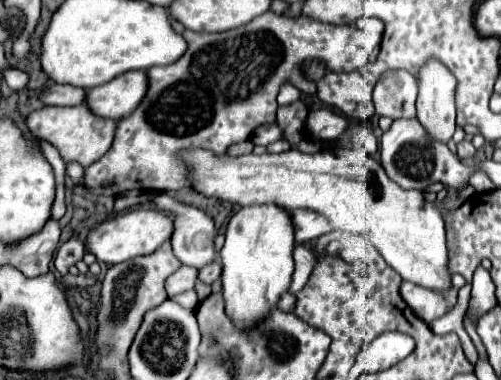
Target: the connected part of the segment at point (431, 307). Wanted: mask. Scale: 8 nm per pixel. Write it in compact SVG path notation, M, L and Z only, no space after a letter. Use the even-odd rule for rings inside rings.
M401 283L401 297L405 299L405 303L413 309L413 313L417 317L421 317L425 323L431 323L437 317L443 317L449 309L453 309L455 301L457 301L457 289L453 289L453 293L445 293L445 297L441 297L439 293L433 293L431 289L421 289L419 285Z

